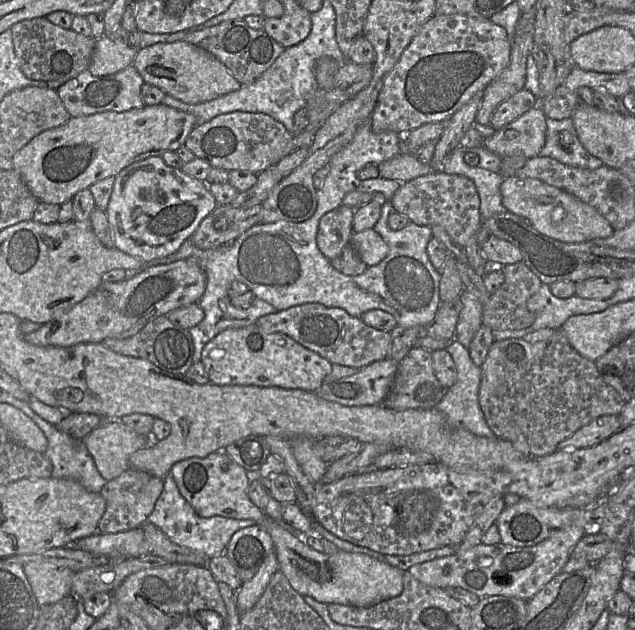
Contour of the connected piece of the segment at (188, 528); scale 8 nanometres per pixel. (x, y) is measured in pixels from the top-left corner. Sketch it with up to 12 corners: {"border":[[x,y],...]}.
{"border":[[171,475],[148,522],[174,544],[223,555],[251,519],[200,517]]}

